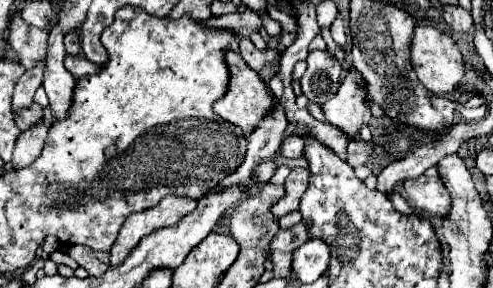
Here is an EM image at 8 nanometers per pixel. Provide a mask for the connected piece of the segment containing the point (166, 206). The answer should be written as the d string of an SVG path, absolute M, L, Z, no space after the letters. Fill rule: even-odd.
M169 195L165 199L159 201L159 205L141 211L141 213L133 213L127 217L127 221L123 223L117 241L113 243L111 249L111 267L117 267L125 261L125 257L129 255L129 251L133 251L133 247L137 247L137 243L153 233L159 231L161 227L169 227L179 223L185 215L189 215L193 209L197 207L197 201L187 199L187 197L175 197Z

